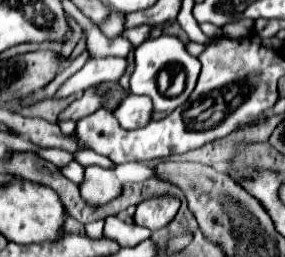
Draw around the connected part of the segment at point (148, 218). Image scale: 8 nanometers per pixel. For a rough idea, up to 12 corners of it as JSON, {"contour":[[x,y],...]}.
{"contour":[[170,196],[136,206],[134,224],[152,232],[174,220],[180,200]]}

